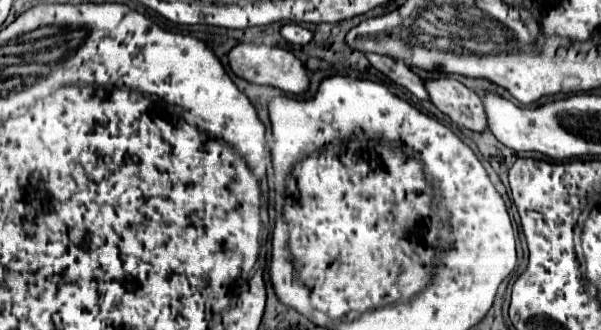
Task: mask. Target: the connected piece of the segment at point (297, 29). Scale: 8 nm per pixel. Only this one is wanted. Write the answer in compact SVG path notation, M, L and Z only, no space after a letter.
M288 23L282 27L282 37L288 41L288 43L294 43L294 45L306 45L312 41L312 31L308 31L306 27L302 25L296 25L296 23Z

